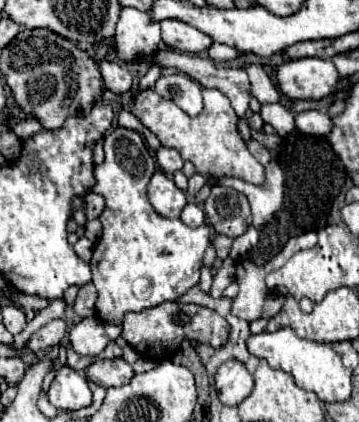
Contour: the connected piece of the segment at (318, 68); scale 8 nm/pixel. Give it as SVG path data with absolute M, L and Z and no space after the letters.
M299 58L277 68L279 90L293 100L321 100L335 92L339 72L331 60Z

